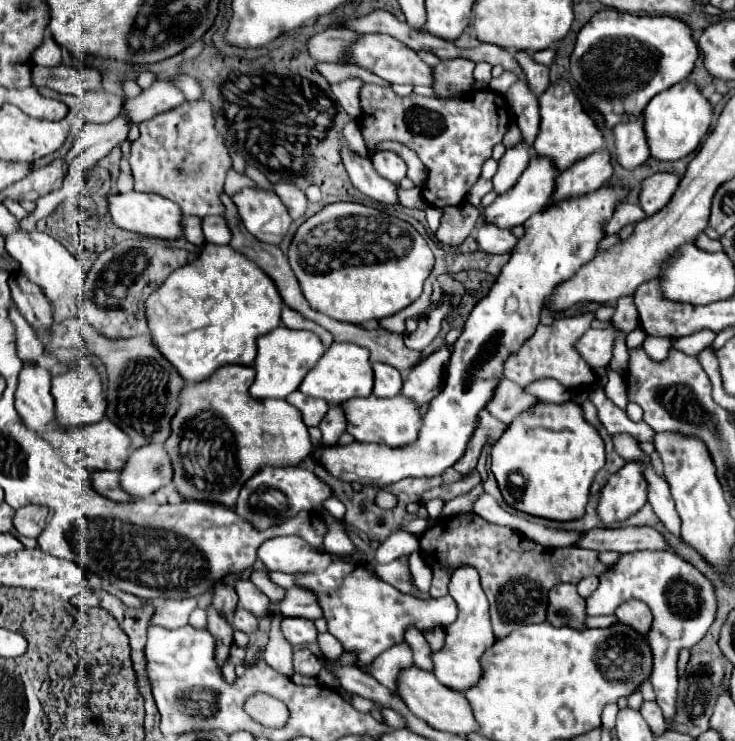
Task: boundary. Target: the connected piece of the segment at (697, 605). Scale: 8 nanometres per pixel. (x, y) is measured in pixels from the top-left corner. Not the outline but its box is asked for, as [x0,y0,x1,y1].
[586,550,716,722]

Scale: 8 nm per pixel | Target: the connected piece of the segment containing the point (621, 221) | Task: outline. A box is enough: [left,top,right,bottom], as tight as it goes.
[606,204,646,234]

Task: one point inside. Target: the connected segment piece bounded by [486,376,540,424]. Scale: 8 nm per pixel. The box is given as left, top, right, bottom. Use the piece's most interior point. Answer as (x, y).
(509, 400)

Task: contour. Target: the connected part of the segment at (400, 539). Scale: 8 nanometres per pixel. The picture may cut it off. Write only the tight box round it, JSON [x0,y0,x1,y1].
[376,531,419,564]

